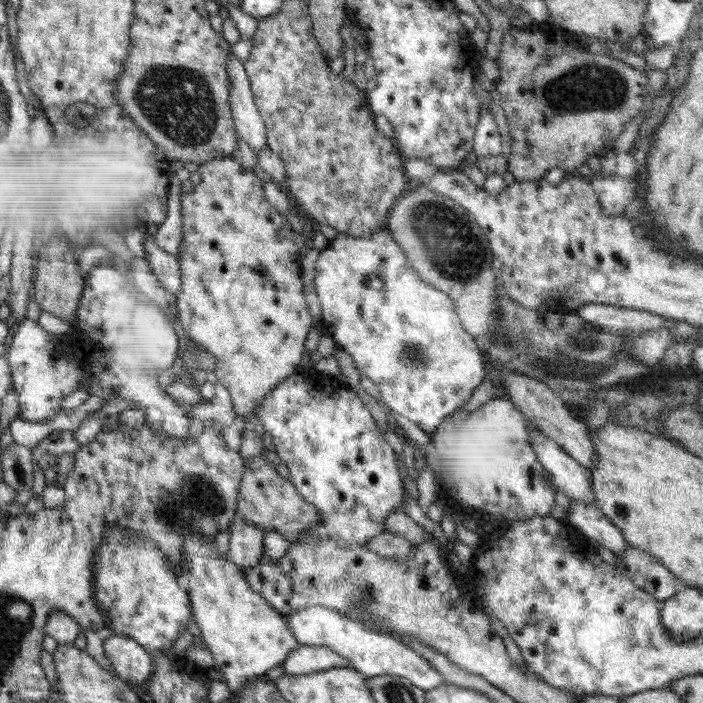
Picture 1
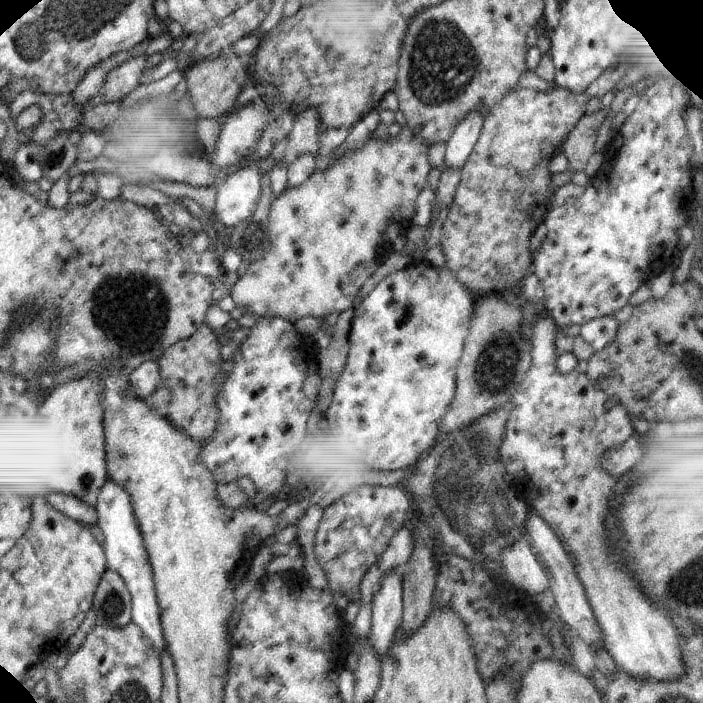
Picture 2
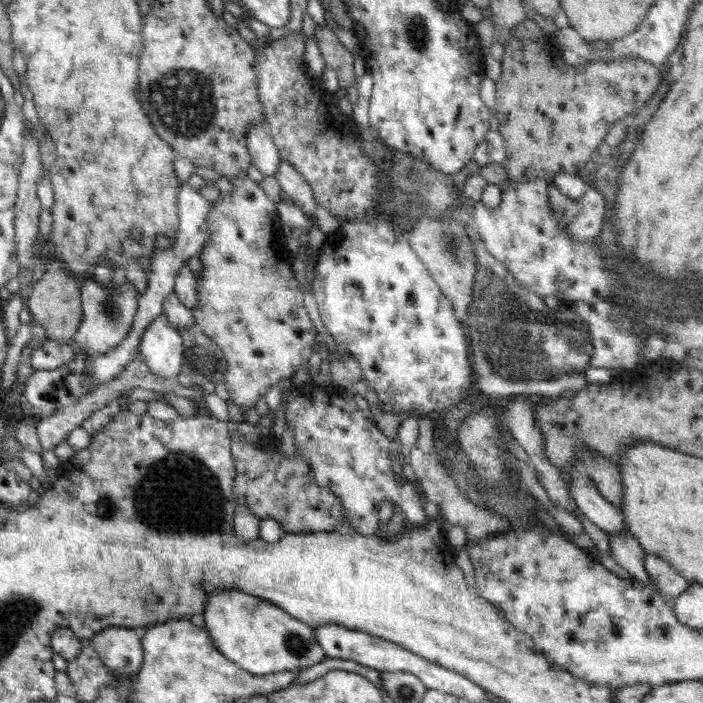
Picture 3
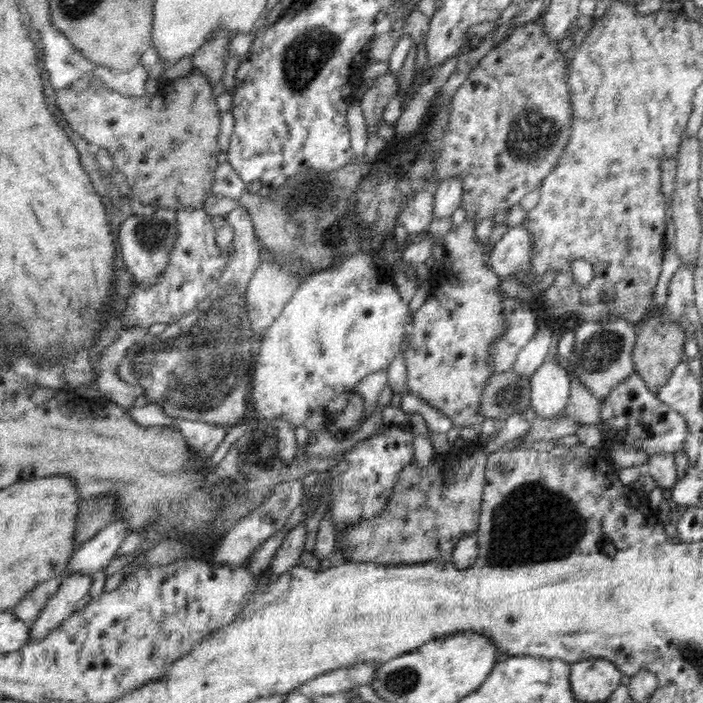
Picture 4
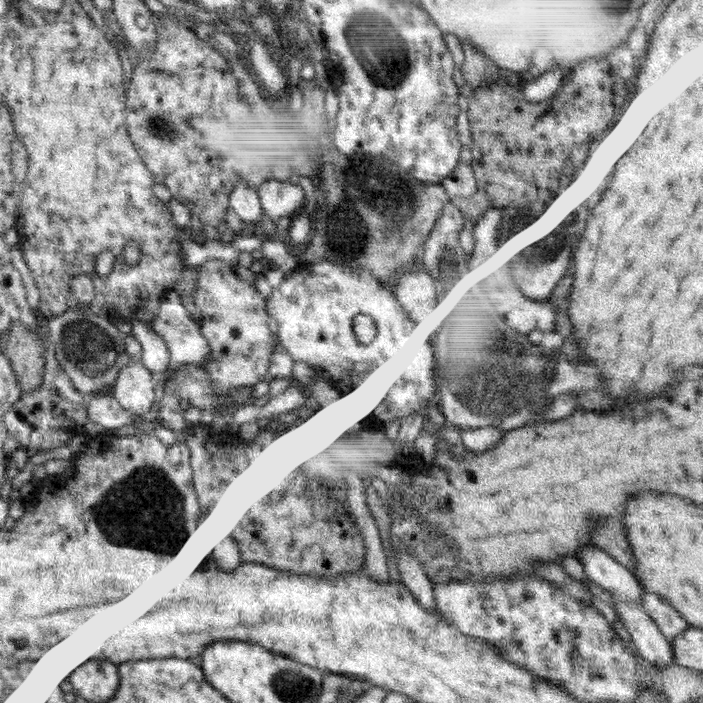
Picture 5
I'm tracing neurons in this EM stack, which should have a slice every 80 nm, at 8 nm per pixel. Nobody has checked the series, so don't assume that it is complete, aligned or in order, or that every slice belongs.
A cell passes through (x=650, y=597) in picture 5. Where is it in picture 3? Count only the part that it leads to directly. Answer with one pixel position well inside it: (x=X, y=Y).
(x=666, y=580)

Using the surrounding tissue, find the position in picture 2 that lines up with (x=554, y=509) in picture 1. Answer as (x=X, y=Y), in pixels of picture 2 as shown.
(x=353, y=608)

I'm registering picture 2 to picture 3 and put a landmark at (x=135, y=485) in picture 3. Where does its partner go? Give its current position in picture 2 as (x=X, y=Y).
(x=113, y=264)

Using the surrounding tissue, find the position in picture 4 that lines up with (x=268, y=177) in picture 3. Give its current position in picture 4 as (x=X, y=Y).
(x=448, y=209)

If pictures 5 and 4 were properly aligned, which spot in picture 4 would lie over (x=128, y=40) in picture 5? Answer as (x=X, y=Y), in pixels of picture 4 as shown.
(x=561, y=50)

